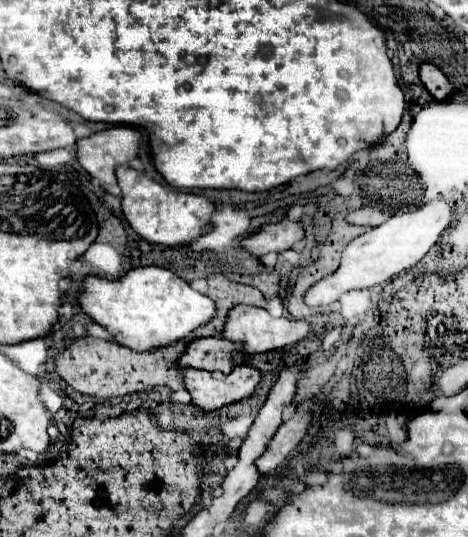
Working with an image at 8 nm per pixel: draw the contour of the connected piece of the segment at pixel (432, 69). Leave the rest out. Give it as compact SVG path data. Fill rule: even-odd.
M420 64L418 76L420 76L424 88L436 100L444 100L444 98L448 98L452 94L452 84L448 82L448 78L434 64Z

